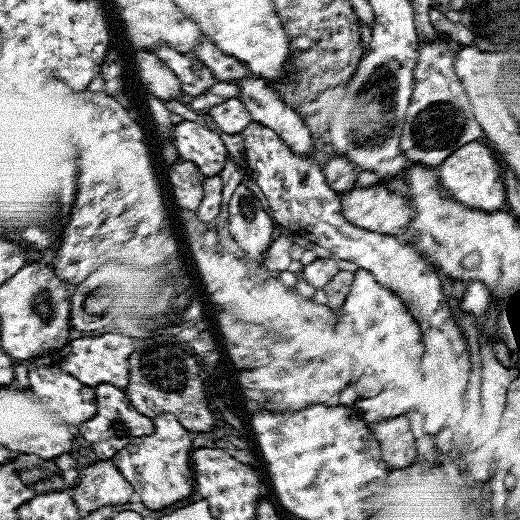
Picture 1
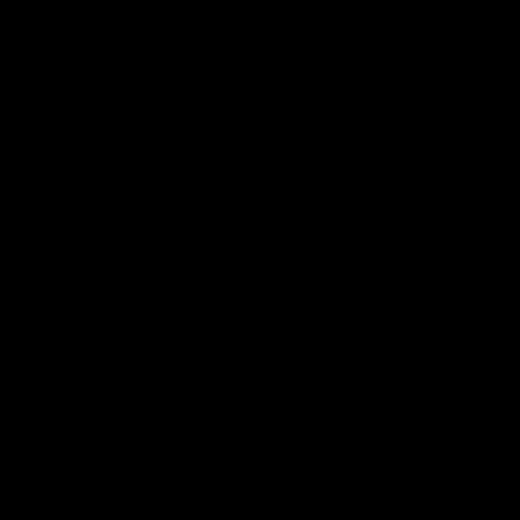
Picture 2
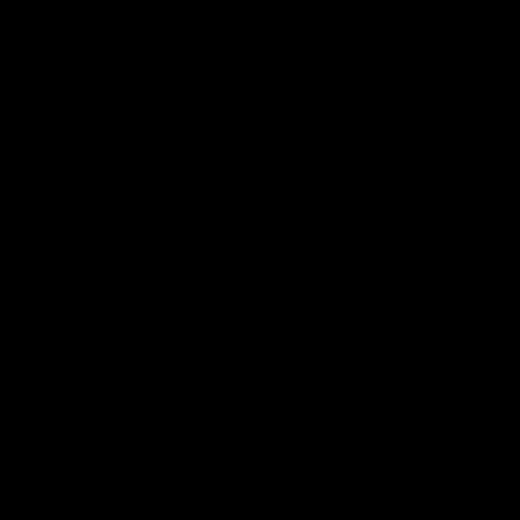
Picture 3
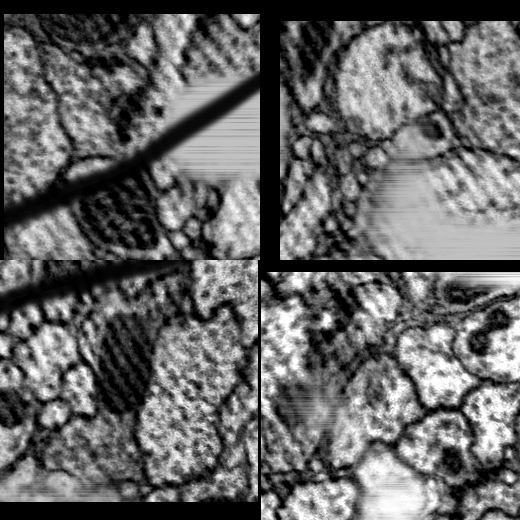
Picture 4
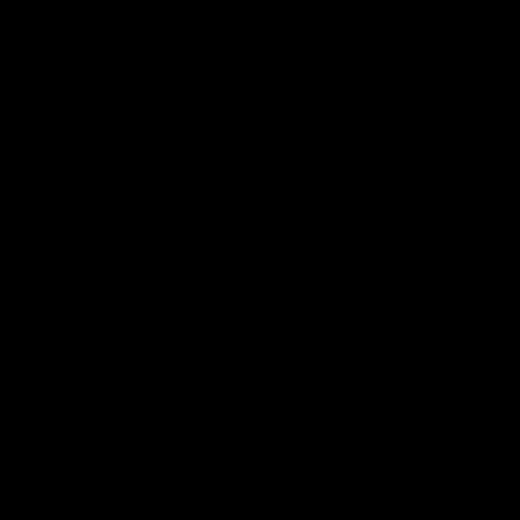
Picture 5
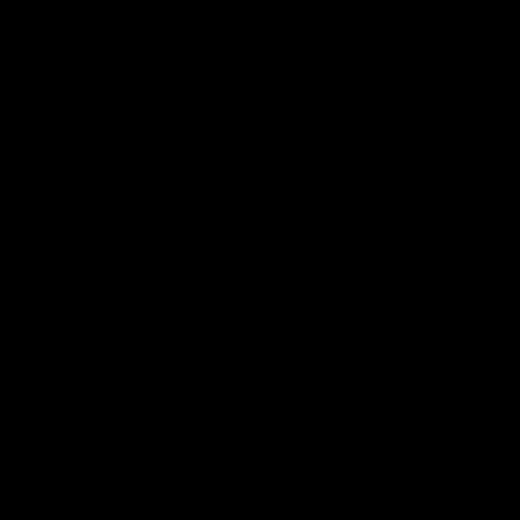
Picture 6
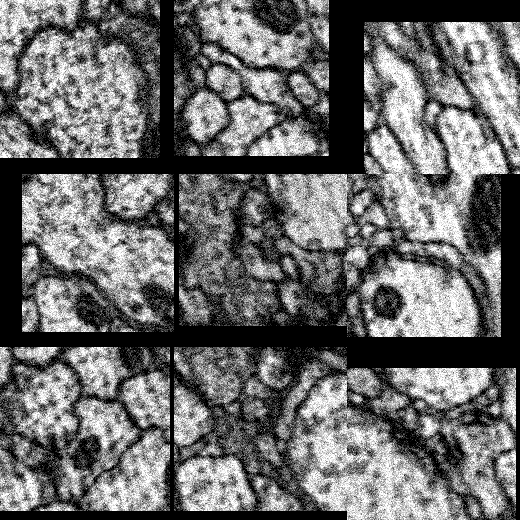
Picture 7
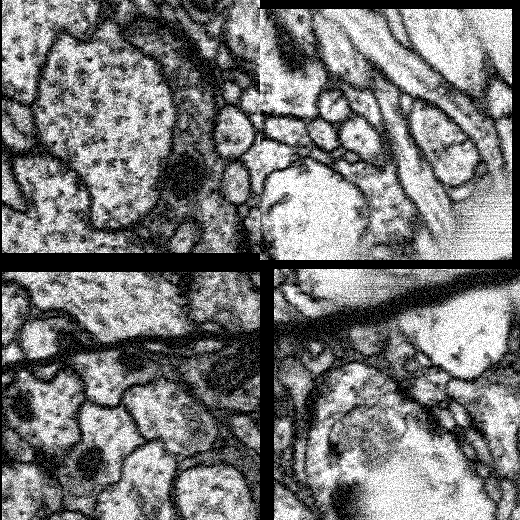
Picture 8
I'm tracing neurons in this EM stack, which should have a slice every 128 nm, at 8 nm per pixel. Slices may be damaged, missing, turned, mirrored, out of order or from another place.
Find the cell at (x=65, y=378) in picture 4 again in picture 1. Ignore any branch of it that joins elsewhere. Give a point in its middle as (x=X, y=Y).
(x=188, y=183)

